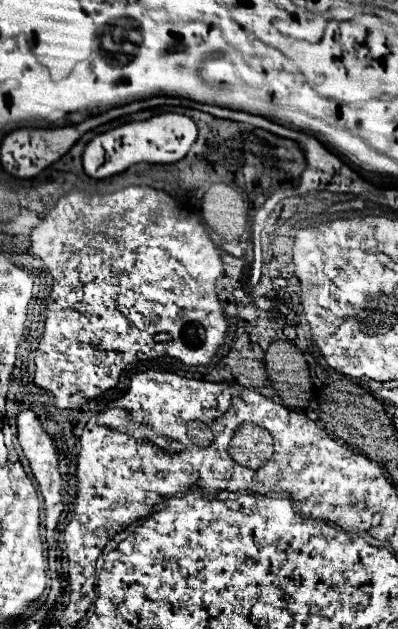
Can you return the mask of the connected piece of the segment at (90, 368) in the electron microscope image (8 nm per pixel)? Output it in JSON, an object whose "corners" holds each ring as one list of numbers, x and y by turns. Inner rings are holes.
{"corners":[[132,185,132,187,126,187,122,191,102,193,102,195,98,195,98,193,88,195,84,191,70,191,68,195,60,197,58,203,48,211,48,215,32,229,30,243,32,243,34,255,40,257,44,263,48,263,48,271,54,279,52,293,50,293,50,299,48,299,48,309,46,309,46,327,44,327,42,341,36,349,36,359,34,359,34,363,36,363,34,383,40,389,54,395,54,399,56,399,54,405,58,409,72,409,70,399,76,393,82,393,84,399,94,399,100,393,104,393,108,389,114,389,118,385,120,373,130,363,168,355,168,357,174,357,174,359,182,361,188,367,207,366,212,361,212,357,218,353,218,349,224,347,224,339,226,339,226,333,228,333,228,315,222,307,222,301,218,299,218,293,216,293,216,281,218,281,218,277,224,275,224,265,222,265,222,259,220,259,220,251,214,245,214,241,210,239,208,231,204,229,200,215,182,209,168,193,152,189,152,187,144,187,144,185],[156,333,168,333,172,339,176,337,176,341,164,341,164,339,156,337]]}

